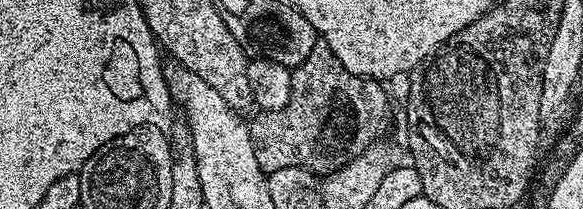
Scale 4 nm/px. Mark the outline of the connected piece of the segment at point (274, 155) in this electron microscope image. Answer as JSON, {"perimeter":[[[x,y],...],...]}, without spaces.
{"perimeter":[[[315,43],[313,50],[309,50],[309,58],[305,58],[305,62],[301,62],[292,71],[289,102],[285,102],[281,110],[260,111],[259,117],[250,121],[253,150],[257,154],[261,170],[270,174],[286,168],[304,168],[316,174],[326,174],[337,171],[353,158],[357,158],[361,150],[376,143],[378,136],[375,135],[387,116],[387,92],[383,88],[386,87],[378,80],[345,70],[345,66],[341,66],[327,44]]]}

